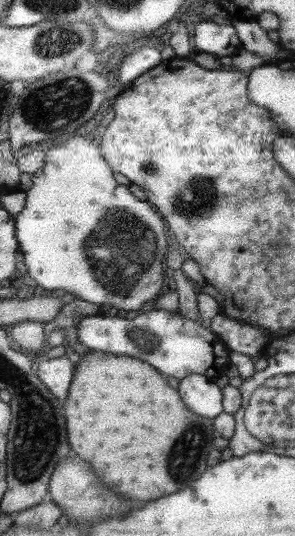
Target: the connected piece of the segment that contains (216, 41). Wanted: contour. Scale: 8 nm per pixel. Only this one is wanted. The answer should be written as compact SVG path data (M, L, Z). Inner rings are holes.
M198 22L194 26L194 35L191 45L194 50L201 53L214 55L215 58L221 56L233 57L239 52L238 36L231 25L213 24L213 22Z

